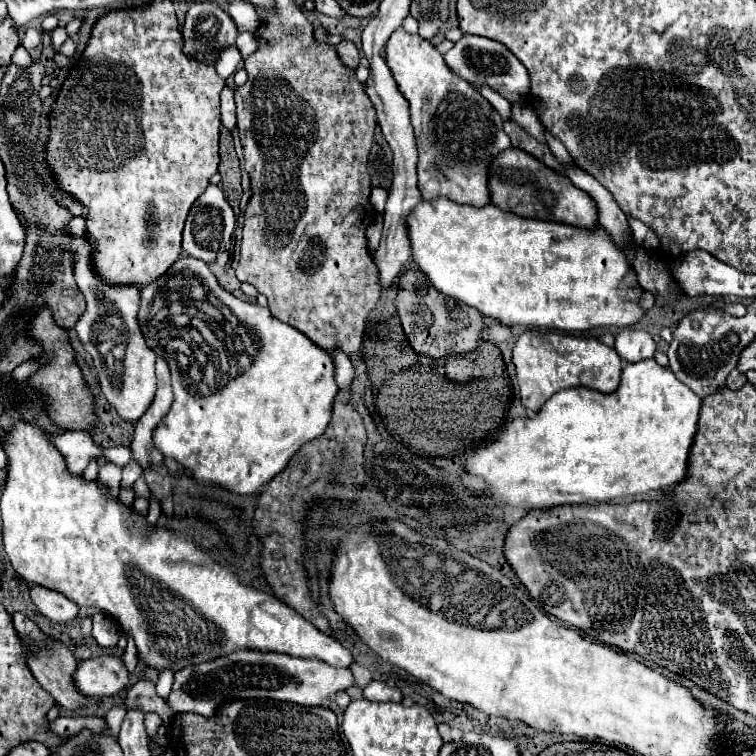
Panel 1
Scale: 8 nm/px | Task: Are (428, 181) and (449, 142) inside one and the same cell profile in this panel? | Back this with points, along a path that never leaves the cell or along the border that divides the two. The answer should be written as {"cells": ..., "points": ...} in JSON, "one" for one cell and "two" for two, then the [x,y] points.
{"cells":"one","points":[[441,164]]}

